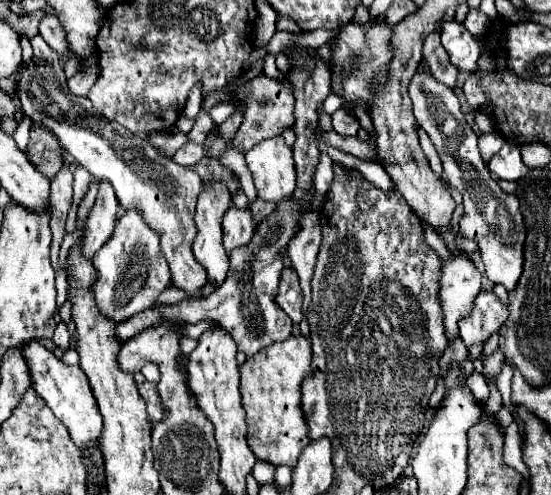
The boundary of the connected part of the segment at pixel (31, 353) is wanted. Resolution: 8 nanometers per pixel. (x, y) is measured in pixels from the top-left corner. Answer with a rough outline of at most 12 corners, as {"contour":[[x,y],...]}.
{"contour":[[23,347],[31,387],[73,443],[97,445],[99,409],[79,365]]}

